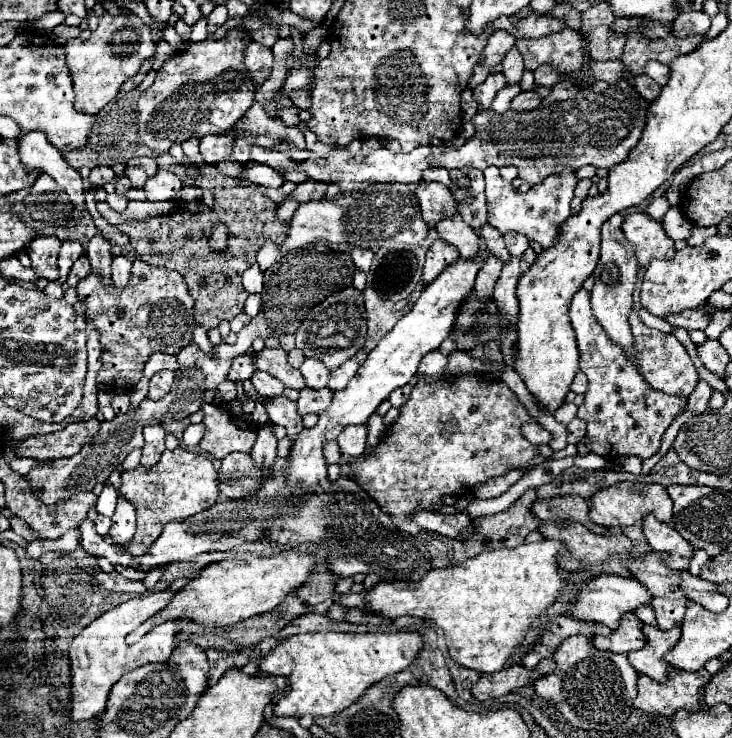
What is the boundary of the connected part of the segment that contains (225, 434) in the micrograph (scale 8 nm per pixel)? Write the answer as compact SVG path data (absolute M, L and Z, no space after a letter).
M204 403L202 413L204 413L206 433L198 445L200 451L216 459L224 459L228 453L234 453L234 451L250 453L256 441L254 431L238 429L232 421L234 417L222 411L218 405Z

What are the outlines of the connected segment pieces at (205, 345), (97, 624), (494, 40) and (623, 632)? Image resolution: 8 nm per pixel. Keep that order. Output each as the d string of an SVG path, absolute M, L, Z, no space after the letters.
M196 325L192 335L194 335L194 341L196 341L196 343L202 347L202 351L208 351L208 353L210 353L210 351L214 349L214 345L208 341L208 335L206 335L206 329L204 329L204 327Z
M164 589L158 593L150 593L140 599L130 599L110 611L106 611L102 617L92 621L84 631L72 639L68 649L70 659L70 695L72 695L72 707L70 707L70 719L72 721L86 721L96 715L100 715L106 707L108 693L118 679L142 665L148 663L166 663L172 655L172 641L176 637L176 627L182 621L168 621L164 625L154 627L144 641L138 641L134 645L126 645L126 635L136 629L140 623L144 623L148 617L152 617L160 607L166 605L166 601L172 597L172 591Z
M502 29L500 31L494 31L490 35L486 47L482 49L480 63L482 65L488 65L488 67L498 65L504 59L504 55L508 53L508 49L514 45L514 41L516 41L516 37L512 33L508 33L508 31L502 31Z
M628 613L620 619L618 629L614 629L608 637L594 635L590 643L600 651L612 651L612 653L630 653L640 647L644 647L644 633L642 633L642 621L636 619L634 613Z

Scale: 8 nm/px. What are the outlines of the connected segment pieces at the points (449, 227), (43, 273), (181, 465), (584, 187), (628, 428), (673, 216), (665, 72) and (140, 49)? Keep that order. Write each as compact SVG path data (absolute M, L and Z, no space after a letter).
M452 215L452 217L444 217L440 219L434 229L440 233L440 237L450 243L450 245L456 245L458 251L460 251L460 257L462 259L470 259L474 255L478 255L478 235L472 227L468 227L460 215Z
M36 237L26 247L32 269L38 277L44 277L48 281L56 281L58 275L58 253L60 253L60 239L58 237Z
M176 447L174 451L164 451L160 463L152 469L138 465L132 471L122 471L120 477L122 477L122 483L118 489L120 495L136 507L136 519L138 519L136 535L126 545L128 553L134 557L144 555L152 547L152 541L160 537L168 521L186 519L188 515L196 515L212 507L220 495L218 473L212 461L204 457L202 453L192 453L184 447Z
M582 179L582 181L578 181L576 191L574 191L574 199L572 199L572 213L574 213L574 215L580 211L580 203L586 199L590 185L592 185L590 179Z
M580 289L574 295L570 319L578 339L580 371L584 371L588 377L588 389L584 393L584 403L578 407L578 417L586 423L590 451L608 461L612 457L636 455L640 459L648 459L656 455L662 443L662 435L674 417L686 407L688 399L656 391L644 383L642 375L628 361L622 347L610 341L606 331L596 321L590 309L590 293L586 289Z
M672 207L666 215L664 215L664 231L672 241L678 239L688 239L690 231L692 231L692 223L688 223L688 219L684 219L684 213L678 207Z
M648 61L646 67L644 67L644 73L646 73L648 77L652 77L658 85L666 85L668 79L670 79L670 69L668 69L668 65L664 65L664 63L660 63L660 61Z
M134 13L128 15L108 15L100 17L98 29L92 31L88 41L70 39L64 45L66 63L74 81L76 109L88 115L96 115L106 103L110 103L120 91L122 83L140 71L140 65L154 55L156 47L150 37L150 27L142 23Z

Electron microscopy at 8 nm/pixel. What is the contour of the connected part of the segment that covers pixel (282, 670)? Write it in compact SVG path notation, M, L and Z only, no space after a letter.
M298 633L282 639L270 653L258 661L258 669L266 675L282 675L288 679L290 693L274 705L278 717L332 715L352 705L372 683L386 675L406 669L418 651L422 637L418 633Z

